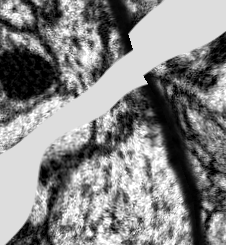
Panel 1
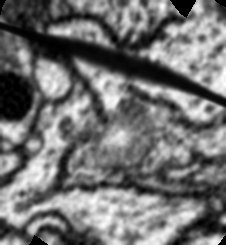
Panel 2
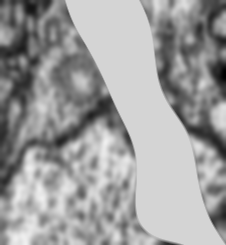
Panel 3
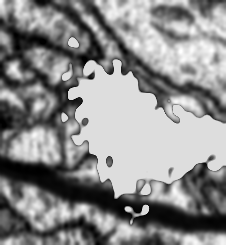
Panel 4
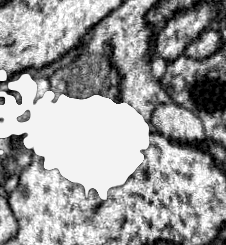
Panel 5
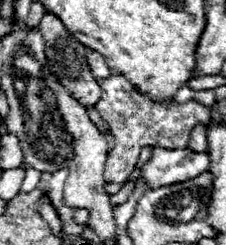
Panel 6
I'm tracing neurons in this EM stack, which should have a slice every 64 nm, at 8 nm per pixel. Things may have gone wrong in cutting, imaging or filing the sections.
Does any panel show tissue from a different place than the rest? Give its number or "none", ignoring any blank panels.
6

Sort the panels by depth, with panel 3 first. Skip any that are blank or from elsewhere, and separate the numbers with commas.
3, 1, 2, 5, 4

